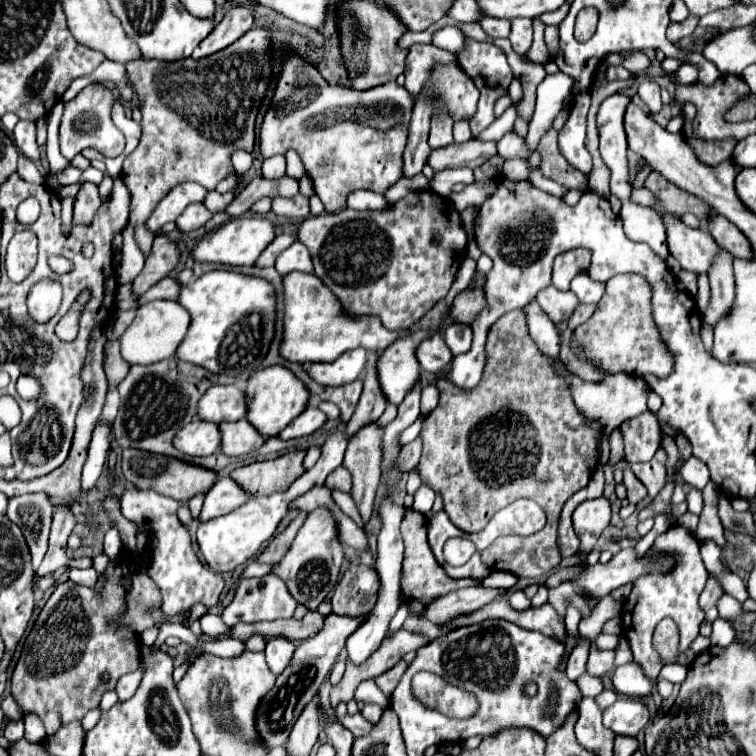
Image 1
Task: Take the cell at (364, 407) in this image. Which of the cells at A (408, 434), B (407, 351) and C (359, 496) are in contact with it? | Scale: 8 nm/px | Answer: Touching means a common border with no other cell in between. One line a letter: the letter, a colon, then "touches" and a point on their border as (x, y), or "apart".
A: apart
B: touches (377, 379)
C: touches (362, 428)

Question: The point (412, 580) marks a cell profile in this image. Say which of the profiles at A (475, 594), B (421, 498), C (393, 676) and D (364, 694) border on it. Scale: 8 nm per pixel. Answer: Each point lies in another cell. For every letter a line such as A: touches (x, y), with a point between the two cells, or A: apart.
A: touches (442, 596)
B: touches (418, 511)
C: apart
D: apart

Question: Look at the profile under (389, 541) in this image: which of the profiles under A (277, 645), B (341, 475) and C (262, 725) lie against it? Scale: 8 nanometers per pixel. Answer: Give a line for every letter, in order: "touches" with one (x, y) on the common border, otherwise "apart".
A: apart
B: apart
C: touches (351, 633)

